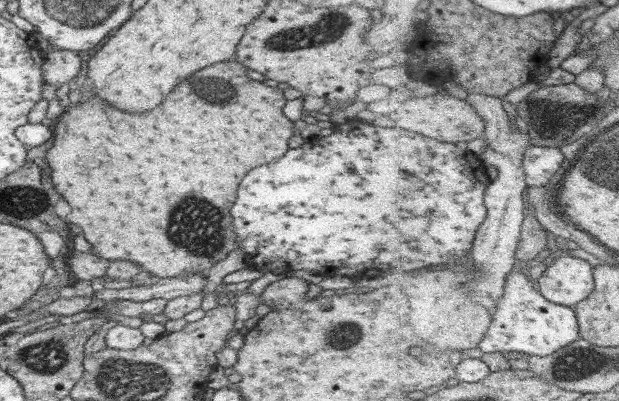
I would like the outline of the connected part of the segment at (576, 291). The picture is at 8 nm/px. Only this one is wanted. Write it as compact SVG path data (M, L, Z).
M563 250L563 255L539 277L539 290L553 303L574 307L595 289L593 267L590 258Z

